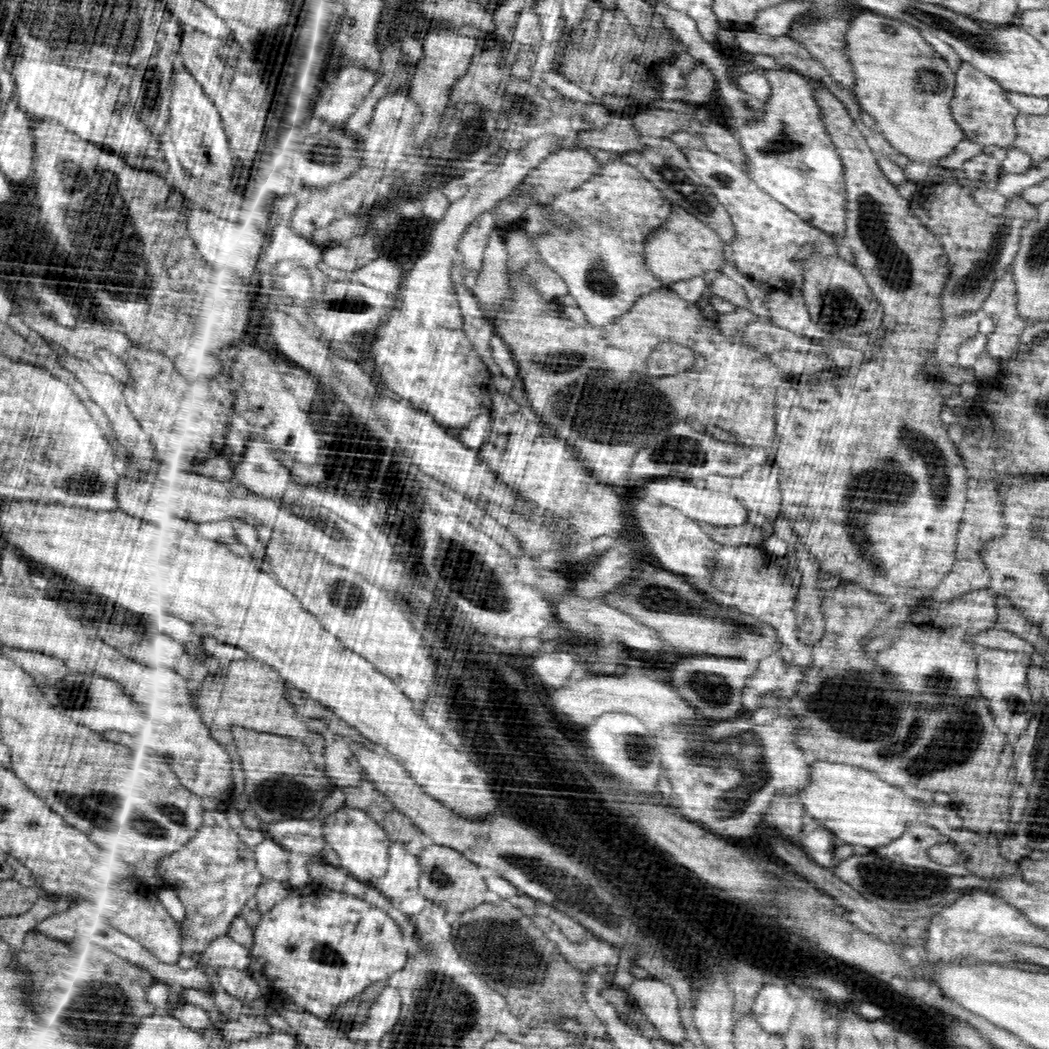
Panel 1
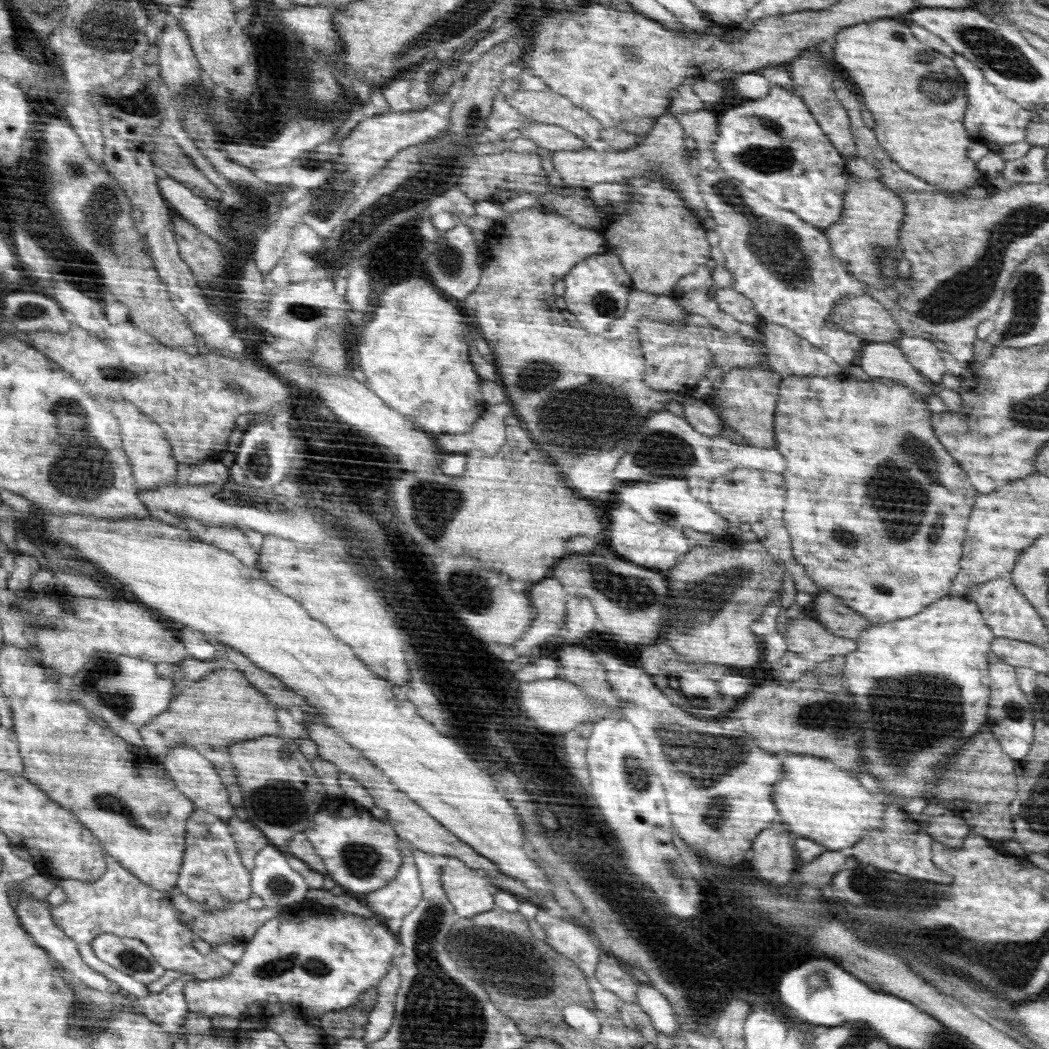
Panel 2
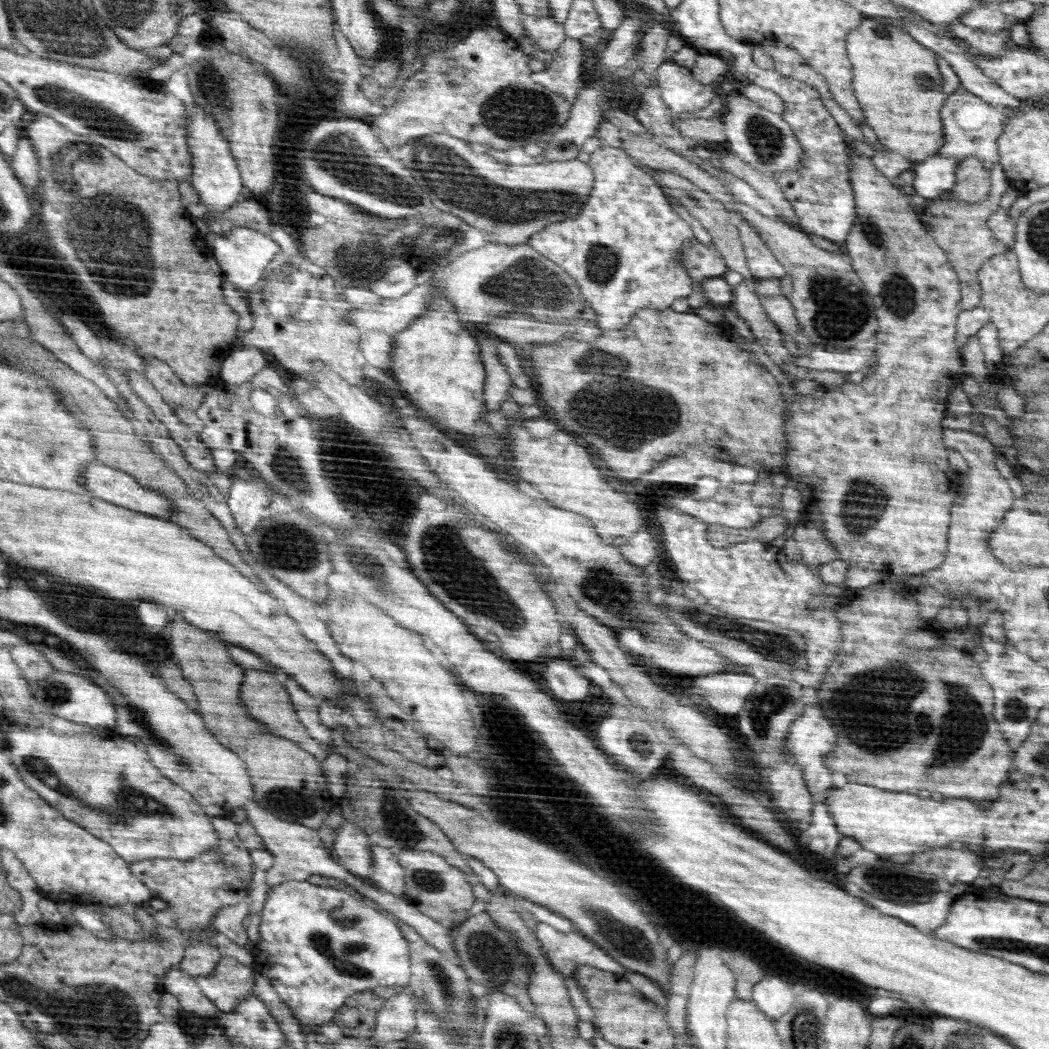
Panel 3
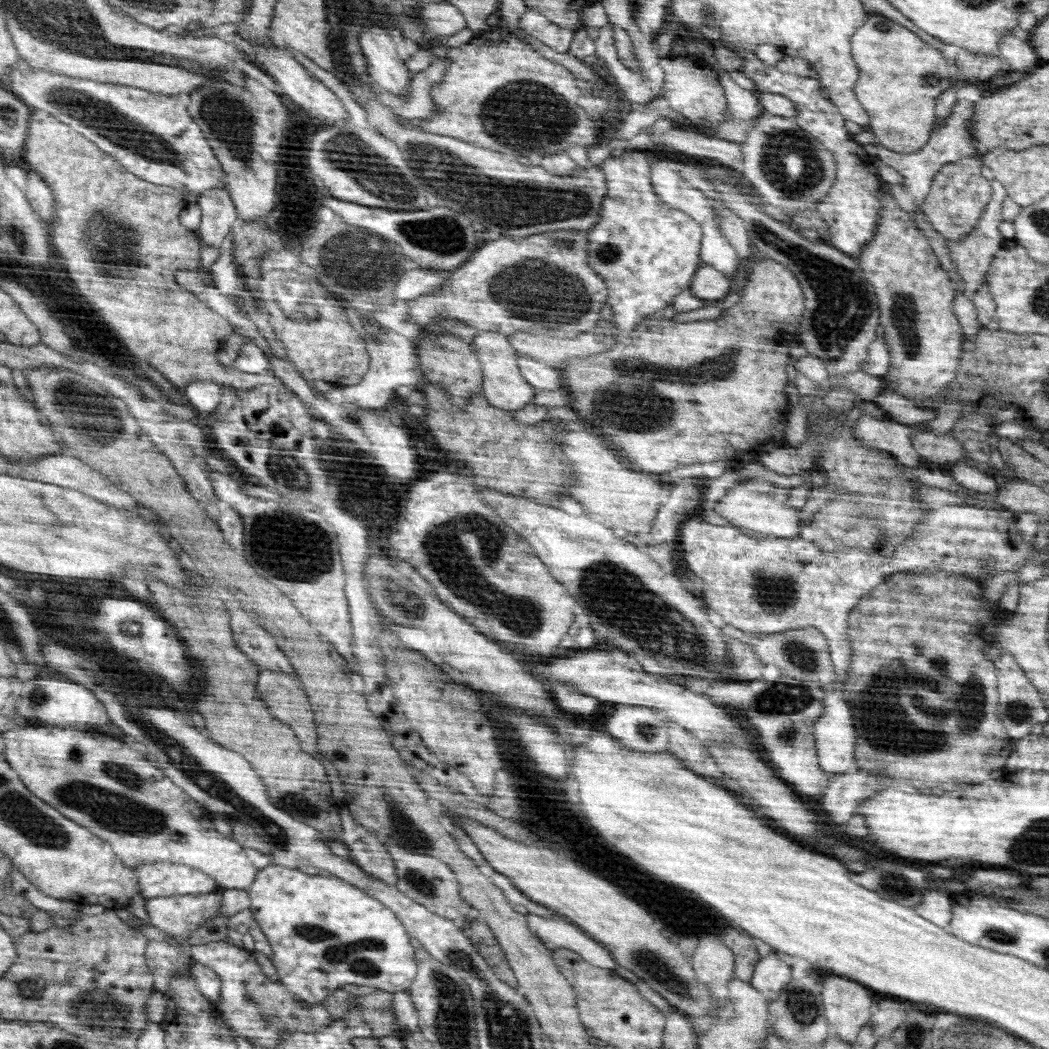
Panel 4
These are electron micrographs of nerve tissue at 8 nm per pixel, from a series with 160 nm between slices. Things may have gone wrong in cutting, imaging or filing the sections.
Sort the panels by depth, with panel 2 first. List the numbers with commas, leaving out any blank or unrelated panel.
2, 1, 3, 4

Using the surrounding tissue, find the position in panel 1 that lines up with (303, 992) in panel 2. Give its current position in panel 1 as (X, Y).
(305, 986)

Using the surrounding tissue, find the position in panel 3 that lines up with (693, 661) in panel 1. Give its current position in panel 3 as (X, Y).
(691, 667)

